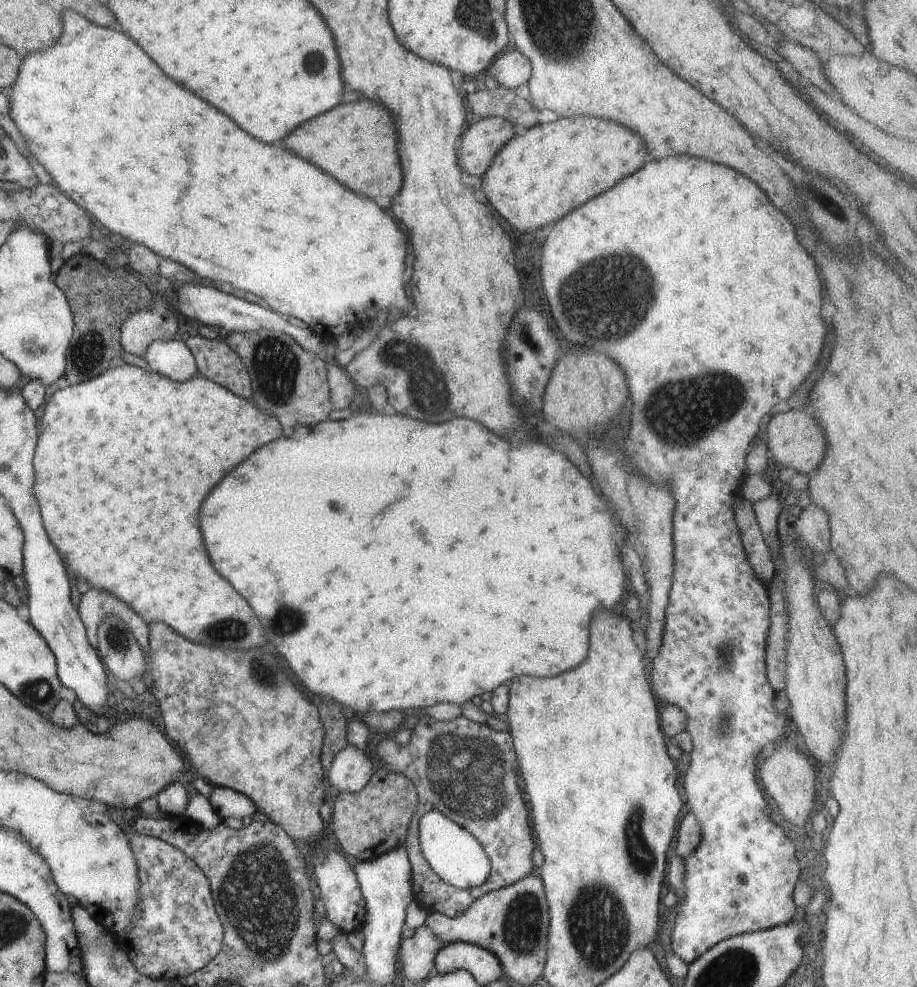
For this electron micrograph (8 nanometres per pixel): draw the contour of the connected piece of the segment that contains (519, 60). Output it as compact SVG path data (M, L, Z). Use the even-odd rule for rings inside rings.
M510 46L498 54L488 74L496 78L500 86L516 89L527 84L531 75L531 62L520 51Z

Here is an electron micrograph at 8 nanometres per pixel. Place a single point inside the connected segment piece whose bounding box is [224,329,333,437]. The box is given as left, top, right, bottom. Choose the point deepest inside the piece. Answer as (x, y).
(289, 383)

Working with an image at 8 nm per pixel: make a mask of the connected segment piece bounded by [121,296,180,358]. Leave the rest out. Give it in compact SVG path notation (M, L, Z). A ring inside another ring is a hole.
M166 296L154 302L153 310L138 311L129 316L121 326L121 345L123 350L145 358L149 344L154 341L174 339L178 332L177 311L170 306Z

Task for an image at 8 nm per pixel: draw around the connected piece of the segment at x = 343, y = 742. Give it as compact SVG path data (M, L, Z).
M323 700L318 705L319 719L323 726L323 745L321 750L321 767L328 770L335 754L348 745L346 717L342 713L342 706L334 701Z

